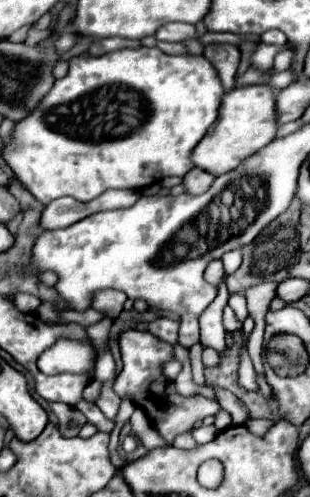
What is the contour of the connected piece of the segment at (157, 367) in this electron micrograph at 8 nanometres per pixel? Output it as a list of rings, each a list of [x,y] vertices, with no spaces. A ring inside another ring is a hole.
[[[129,329],[119,337],[119,347],[121,347],[121,357],[123,357],[123,369],[113,383],[113,391],[121,399],[131,399],[137,407],[145,409],[147,415],[149,415],[151,425],[165,439],[165,443],[171,445],[177,435],[189,433],[197,421],[201,421],[207,415],[217,413],[221,409],[221,405],[217,401],[207,399],[203,395],[183,397],[183,395],[177,393],[173,381],[167,379],[165,373],[163,373],[165,363],[175,359],[175,349],[167,341],[157,339],[149,331]]]

